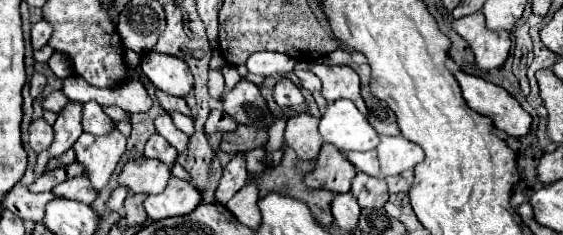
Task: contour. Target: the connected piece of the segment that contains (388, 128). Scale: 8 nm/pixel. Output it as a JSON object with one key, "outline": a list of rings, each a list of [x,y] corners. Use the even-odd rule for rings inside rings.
{"outline":[[[361,80],[361,96],[367,104],[367,120],[369,124],[379,132],[379,134],[385,134],[385,136],[399,136],[399,126],[395,122],[395,114],[393,110],[381,102],[379,98],[375,98],[369,90],[369,80]]]}

